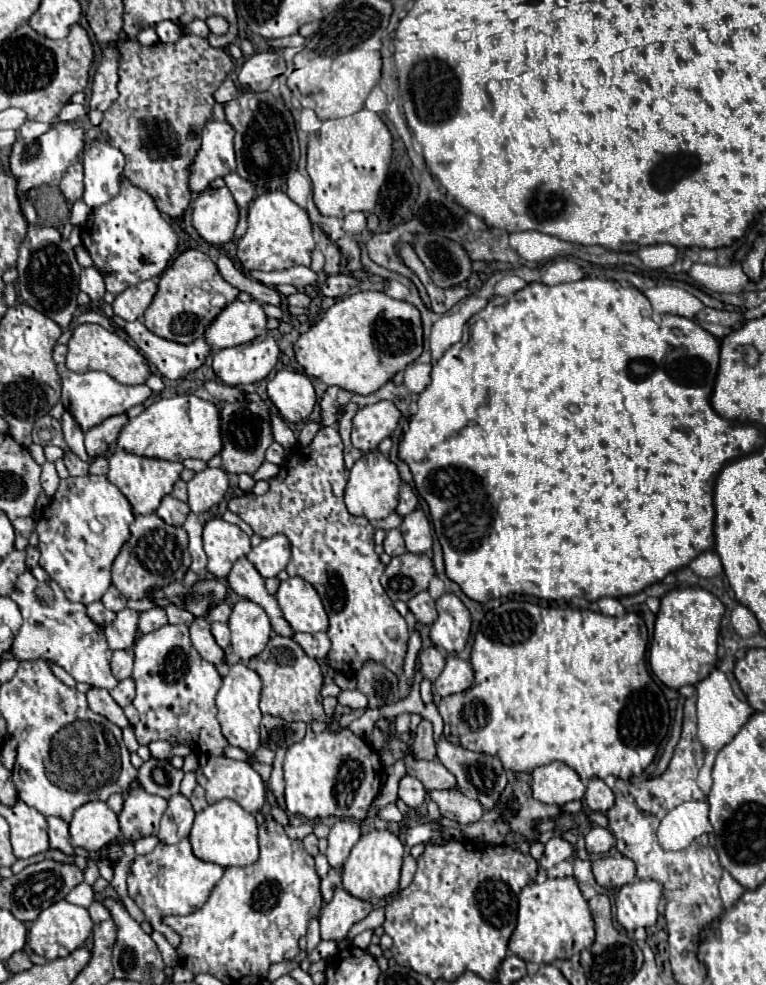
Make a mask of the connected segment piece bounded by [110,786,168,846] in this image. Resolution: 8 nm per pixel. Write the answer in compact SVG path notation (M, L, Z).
M142 786L130 788L124 796L122 812L118 814L120 834L110 842L110 846L124 846L126 840L136 842L144 836L156 834L166 804L164 798L150 796Z

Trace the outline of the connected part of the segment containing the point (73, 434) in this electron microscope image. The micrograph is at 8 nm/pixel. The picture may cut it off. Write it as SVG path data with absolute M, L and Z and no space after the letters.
M64 412L62 416L62 430L64 430L64 440L70 446L70 450L80 460L88 460L88 454L84 450L84 432L78 428L78 424L74 422L74 418L68 412Z

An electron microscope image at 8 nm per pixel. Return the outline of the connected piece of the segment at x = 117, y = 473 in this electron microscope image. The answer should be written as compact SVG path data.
M116 450L110 458L110 472L108 472L108 480L112 484L116 484L122 494L128 498L128 502L132 504L136 514L148 516L152 512L156 512L156 508L160 506L162 498L166 494L172 492L176 480L180 478L180 472L184 470L184 466L180 462L170 462L170 460L158 460L158 458L146 458L146 456L138 456L132 454L128 450Z

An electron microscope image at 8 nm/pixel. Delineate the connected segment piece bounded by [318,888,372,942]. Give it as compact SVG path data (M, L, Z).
M336 888L334 898L320 912L322 940L342 940L352 924L360 922L372 912L372 902L360 900L348 894L344 888Z

